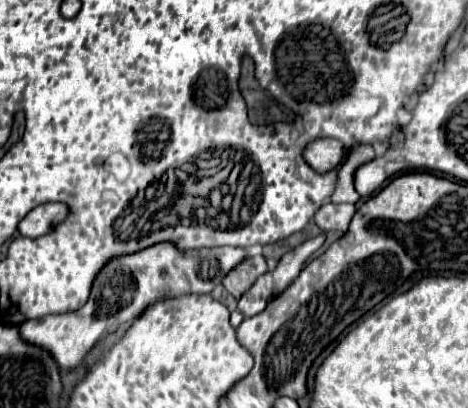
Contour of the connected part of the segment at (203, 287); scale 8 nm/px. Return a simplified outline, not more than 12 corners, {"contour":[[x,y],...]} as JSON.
{"contour":[[238,247],[112,257],[86,305],[20,325],[76,369],[150,305],[210,293]]}

